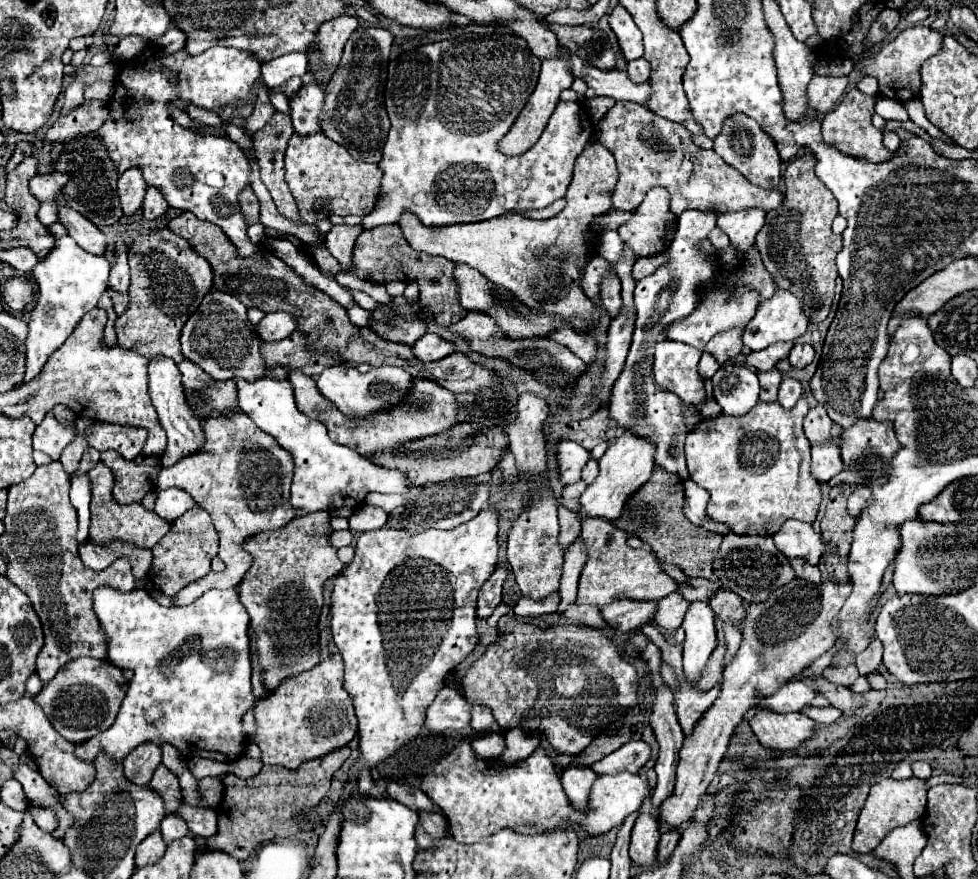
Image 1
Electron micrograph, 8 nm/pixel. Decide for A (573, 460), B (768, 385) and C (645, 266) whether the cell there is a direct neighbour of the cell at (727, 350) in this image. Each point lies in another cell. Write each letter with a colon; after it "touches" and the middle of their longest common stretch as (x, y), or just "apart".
A: apart
B: apart
C: apart

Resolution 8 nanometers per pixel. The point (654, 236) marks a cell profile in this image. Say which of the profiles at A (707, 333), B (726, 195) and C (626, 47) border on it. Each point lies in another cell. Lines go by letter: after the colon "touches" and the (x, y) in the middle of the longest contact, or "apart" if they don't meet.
A: apart
B: touches (665, 190)
C: apart

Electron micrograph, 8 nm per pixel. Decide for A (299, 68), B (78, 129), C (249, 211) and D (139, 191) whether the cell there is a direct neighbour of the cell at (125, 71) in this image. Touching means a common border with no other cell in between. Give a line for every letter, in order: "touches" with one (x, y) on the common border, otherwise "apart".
A: touches (260, 72)
B: touches (105, 119)
C: touches (240, 206)
D: touches (139, 170)

